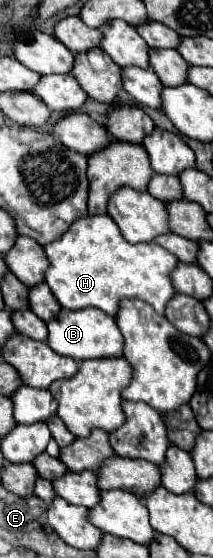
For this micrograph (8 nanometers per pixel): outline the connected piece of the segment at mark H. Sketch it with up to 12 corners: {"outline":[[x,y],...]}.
{"outline":[[106,214],[44,246],[68,310],[114,316],[122,298],[164,314],[178,258],[126,242]]}

